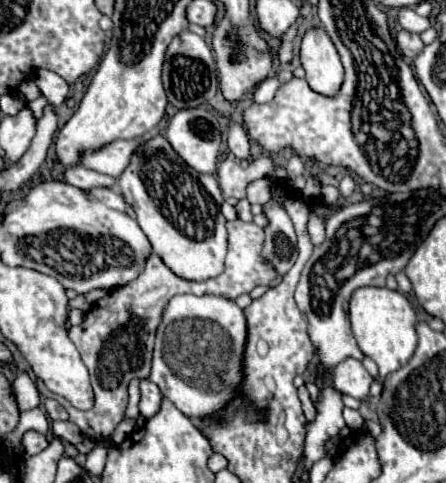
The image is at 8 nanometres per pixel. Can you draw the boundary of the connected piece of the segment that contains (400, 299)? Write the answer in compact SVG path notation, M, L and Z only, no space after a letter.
M361 287L351 297L351 327L357 347L377 363L381 377L403 367L415 353L415 323L415 311L399 291L387 287Z

